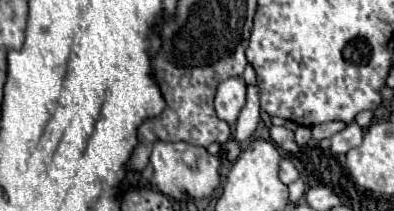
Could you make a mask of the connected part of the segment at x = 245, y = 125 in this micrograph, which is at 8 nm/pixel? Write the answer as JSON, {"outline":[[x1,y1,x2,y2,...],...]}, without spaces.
{"outline":[[247,85,247,103,241,109,241,115,239,115,239,121,237,121,237,127,235,127,235,137,233,137,235,143,247,141,255,133,255,129,259,125,259,119,261,119,259,113,261,113,259,87,257,85]]}

